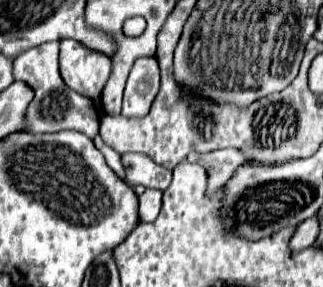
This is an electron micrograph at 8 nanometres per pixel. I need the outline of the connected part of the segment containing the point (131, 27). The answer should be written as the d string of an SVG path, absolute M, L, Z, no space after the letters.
M134 16L134 18L128 18L126 24L124 24L124 34L128 36L138 36L142 34L146 28L146 20L142 16Z

